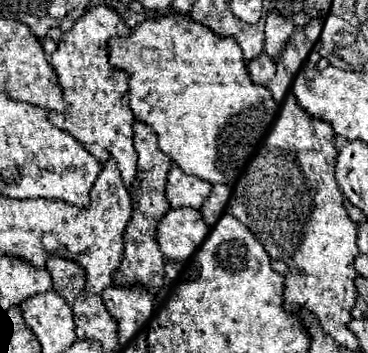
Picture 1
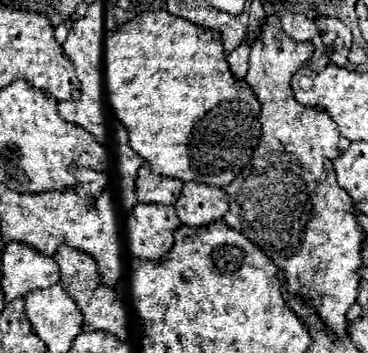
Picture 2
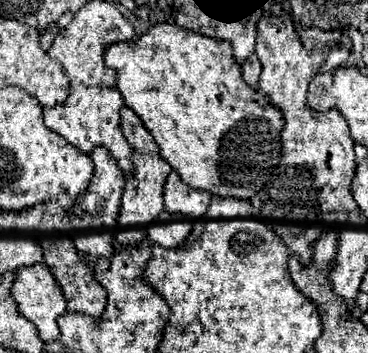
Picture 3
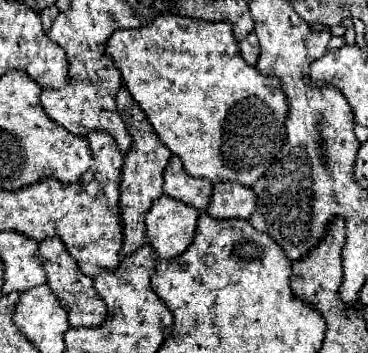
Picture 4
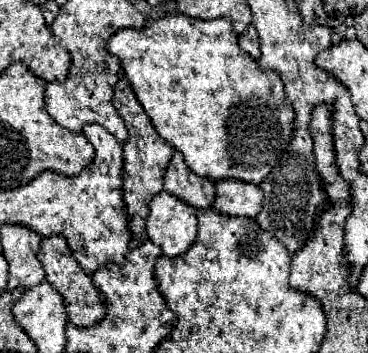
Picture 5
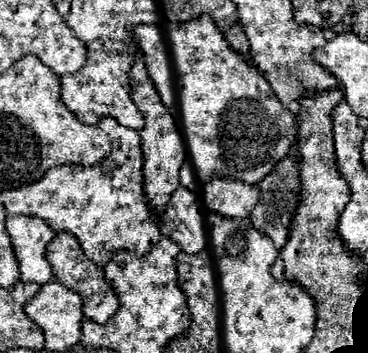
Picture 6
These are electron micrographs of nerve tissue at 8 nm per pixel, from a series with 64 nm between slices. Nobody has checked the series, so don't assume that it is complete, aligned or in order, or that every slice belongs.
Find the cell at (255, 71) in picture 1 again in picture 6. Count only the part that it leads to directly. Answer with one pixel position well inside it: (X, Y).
(239, 43)

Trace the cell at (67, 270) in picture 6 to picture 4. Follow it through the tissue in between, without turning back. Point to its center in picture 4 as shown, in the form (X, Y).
(84, 307)

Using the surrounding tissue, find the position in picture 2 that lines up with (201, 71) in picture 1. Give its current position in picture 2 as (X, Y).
(179, 67)

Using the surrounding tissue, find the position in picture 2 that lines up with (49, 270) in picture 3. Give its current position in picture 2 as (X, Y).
(66, 291)

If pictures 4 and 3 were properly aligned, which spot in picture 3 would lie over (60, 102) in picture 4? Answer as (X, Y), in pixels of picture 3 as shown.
(61, 112)

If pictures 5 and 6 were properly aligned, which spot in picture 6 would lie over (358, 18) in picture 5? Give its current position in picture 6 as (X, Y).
(353, 19)

